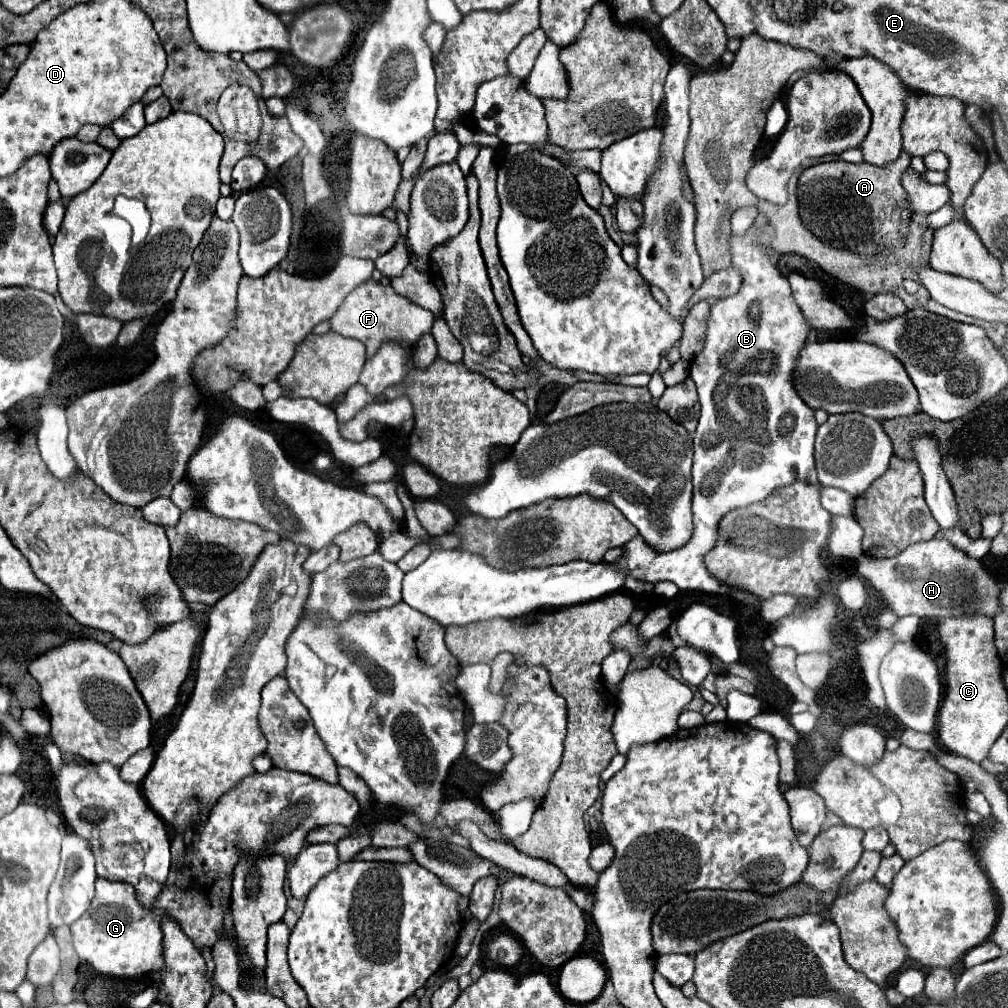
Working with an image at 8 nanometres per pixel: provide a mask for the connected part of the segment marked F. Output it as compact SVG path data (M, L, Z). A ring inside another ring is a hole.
M367 280L345 296L343 304L337 308L337 312L331 316L329 322L333 332L361 340L367 346L367 358L371 358L385 340L393 340L393 342L401 340L405 346L409 344L415 346L425 332L431 332L433 320L435 314L431 310L425 310L413 304L411 300L399 296L389 284L383 286L381 282Z

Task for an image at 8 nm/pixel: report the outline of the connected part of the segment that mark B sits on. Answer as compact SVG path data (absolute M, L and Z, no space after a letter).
M753 226L745 238L737 238L733 236L731 238L731 252L733 252L733 264L741 270L743 274L743 286L741 290L735 294L735 296L729 296L725 300L717 300L711 304L711 314L709 314L709 320L707 320L707 334L705 334L705 348L697 354L697 358L691 362L691 378L697 386L697 392L699 392L699 402L701 402L701 418L699 418L699 426L697 430L693 432L693 450L695 450L695 456L693 456L693 536L691 540L683 546L683 548L677 548L677 550L671 550L671 552L655 552L655 548L651 548L651 544L647 544L643 540L643 536L635 536L633 540L629 540L623 550L625 554L617 560L617 562L599 562L599 564L591 564L591 562L583 562L583 560L573 560L573 562L567 562L567 564L561 564L561 566L549 566L549 568L527 568L527 570L519 570L519 572L503 572L503 570L497 570L497 568L491 568L481 556L477 554L471 554L471 552L461 552L461 550L433 550L431 556L421 564L417 566L415 570L407 572L405 574L405 580L403 580L403 602L409 604L411 608L427 614L429 618L433 618L435 622L439 622L443 628L447 626L465 626L469 622L479 622L479 620L491 620L491 618L517 618L517 616L523 616L523 614L529 614L541 606L553 606L553 608L563 608L563 606L573 606L573 604L581 604L581 602L589 602L589 600L597 600L601 596L607 596L607 594L613 594L617 590L623 588L625 584L625 578L631 576L635 580L643 580L643 582L663 582L663 580L669 580L669 582L675 582L681 590L699 590L699 592L711 592L711 594L721 594L723 592L723 582L719 582L715 576L711 576L705 568L705 554L711 552L711 548L715 548L717 544L717 530L719 530L719 520L727 514L727 512L733 512L735 508L743 508L743 506L749 506L753 502L761 502L765 500L773 490L777 488L783 488L783 486L789 486L797 480L801 482L807 482L807 484L817 484L817 474L815 474L815 462L813 462L813 442L815 442L815 432L817 432L817 422L815 422L815 410L811 410L795 392L793 384L789 382L789 372L795 368L795 362L797 362L797 356L799 356L799 350L803 348L803 344L807 342L807 336L811 334L811 326L807 324L801 308L795 304L793 300L793 294L791 294L791 288L789 288L789 282L787 278L779 272L779 268L771 262L769 254L767 254L767 246L771 242L771 234L773 232L767 232L767 226L765 228L757 228Z

